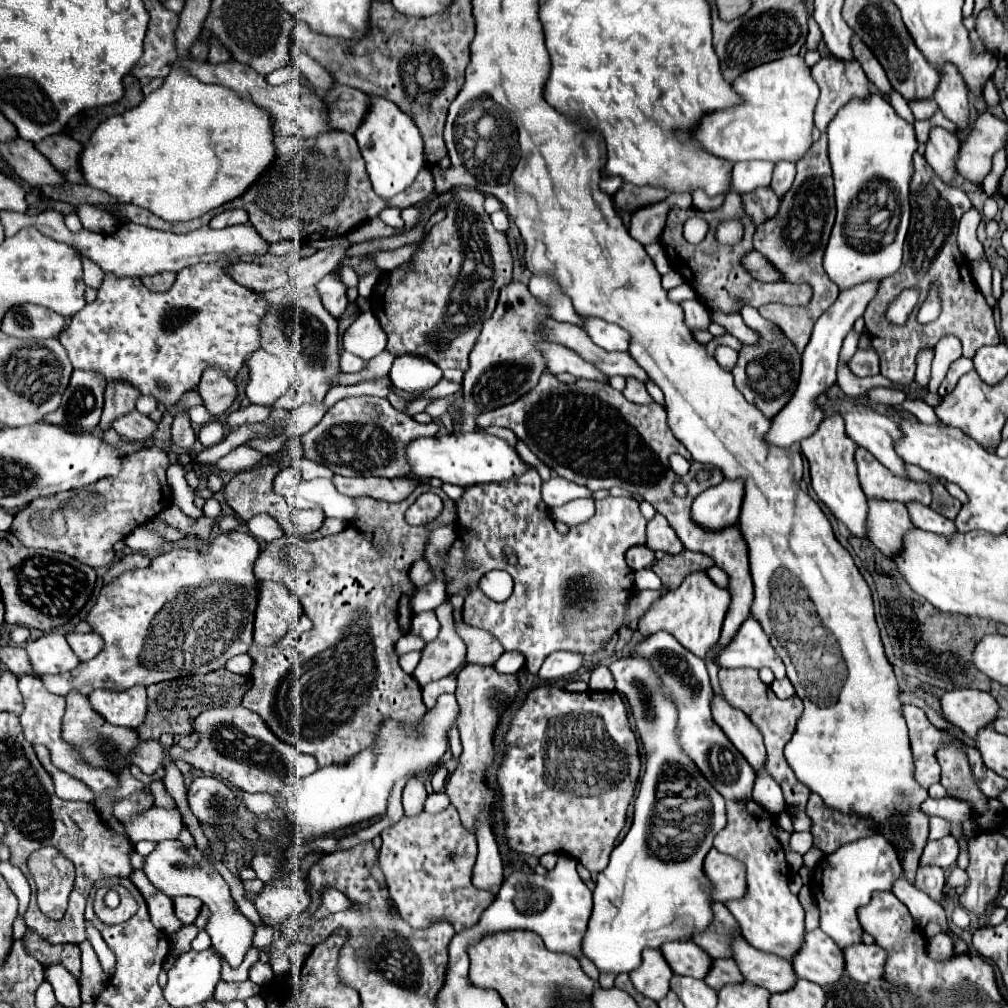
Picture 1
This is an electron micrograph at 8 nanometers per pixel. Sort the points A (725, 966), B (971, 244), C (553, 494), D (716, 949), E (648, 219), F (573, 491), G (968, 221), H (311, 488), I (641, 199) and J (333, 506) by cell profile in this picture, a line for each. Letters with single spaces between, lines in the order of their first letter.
A
B G
C F
D
E
H J
I

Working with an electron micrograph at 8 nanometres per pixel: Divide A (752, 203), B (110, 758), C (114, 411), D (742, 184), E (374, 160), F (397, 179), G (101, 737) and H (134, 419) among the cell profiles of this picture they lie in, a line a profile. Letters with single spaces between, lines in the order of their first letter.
A
B G
C
D
E F
H

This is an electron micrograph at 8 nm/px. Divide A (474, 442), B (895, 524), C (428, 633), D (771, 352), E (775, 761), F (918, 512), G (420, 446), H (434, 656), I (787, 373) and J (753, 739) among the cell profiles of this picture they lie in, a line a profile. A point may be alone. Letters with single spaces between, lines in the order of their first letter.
A G
B
C
D I
E
F
H
J

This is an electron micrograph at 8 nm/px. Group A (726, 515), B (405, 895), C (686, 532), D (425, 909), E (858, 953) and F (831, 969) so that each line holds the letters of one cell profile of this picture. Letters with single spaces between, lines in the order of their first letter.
A
B D
C
E
F

